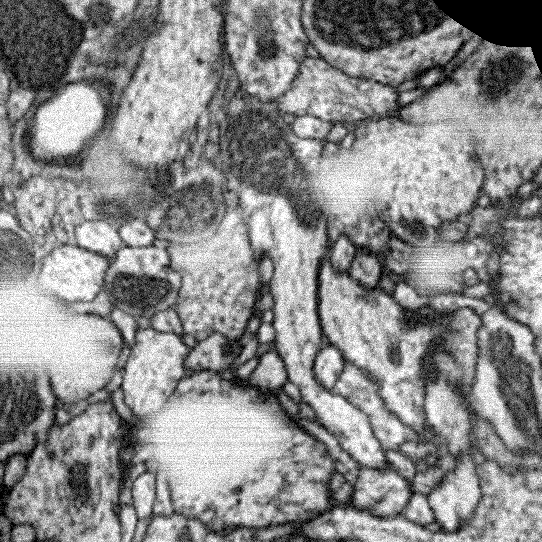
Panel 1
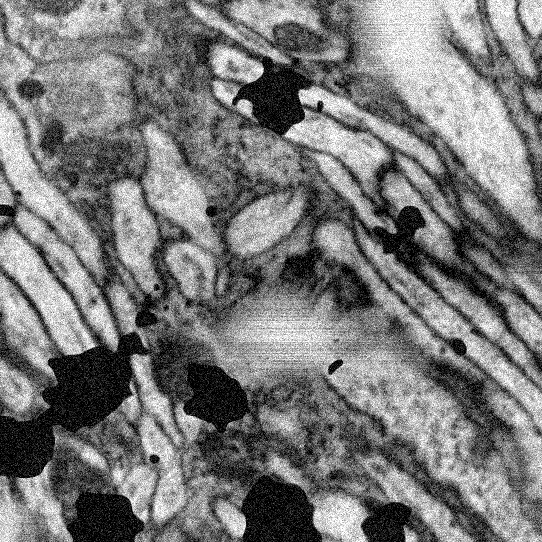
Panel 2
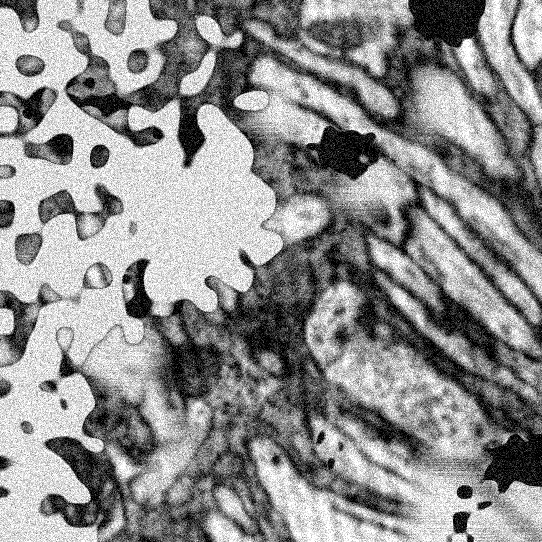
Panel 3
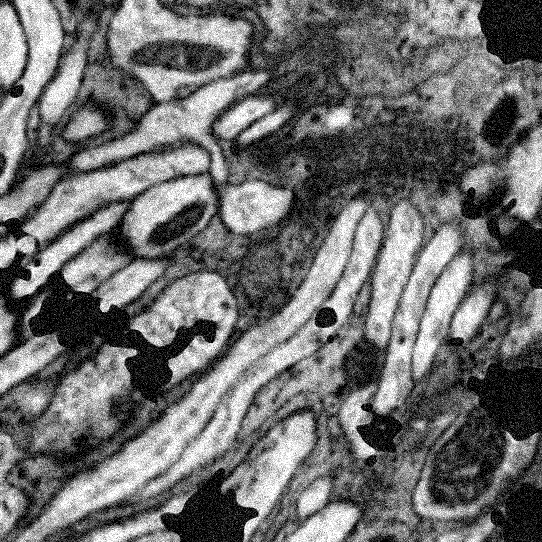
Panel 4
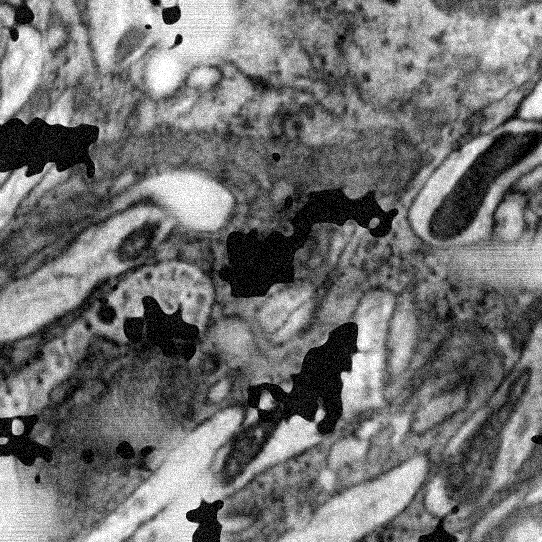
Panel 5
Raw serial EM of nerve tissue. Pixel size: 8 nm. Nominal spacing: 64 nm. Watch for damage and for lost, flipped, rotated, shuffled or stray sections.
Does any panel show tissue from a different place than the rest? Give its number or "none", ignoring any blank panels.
1

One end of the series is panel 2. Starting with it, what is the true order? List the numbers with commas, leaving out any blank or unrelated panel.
2, 3, 4, 5

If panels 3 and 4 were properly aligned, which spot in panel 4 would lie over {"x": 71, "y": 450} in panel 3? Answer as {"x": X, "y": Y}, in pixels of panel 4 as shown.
{"x": 468, "y": 437}

